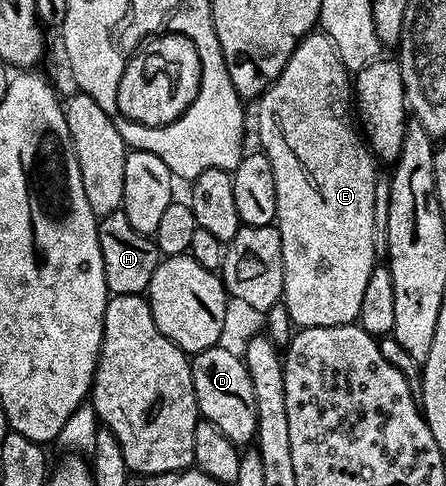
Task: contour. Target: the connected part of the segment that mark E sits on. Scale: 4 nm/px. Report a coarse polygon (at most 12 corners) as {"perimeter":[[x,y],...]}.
{"perimeter":[[332,39],[259,97],[284,309],[353,323],[378,164]]}

